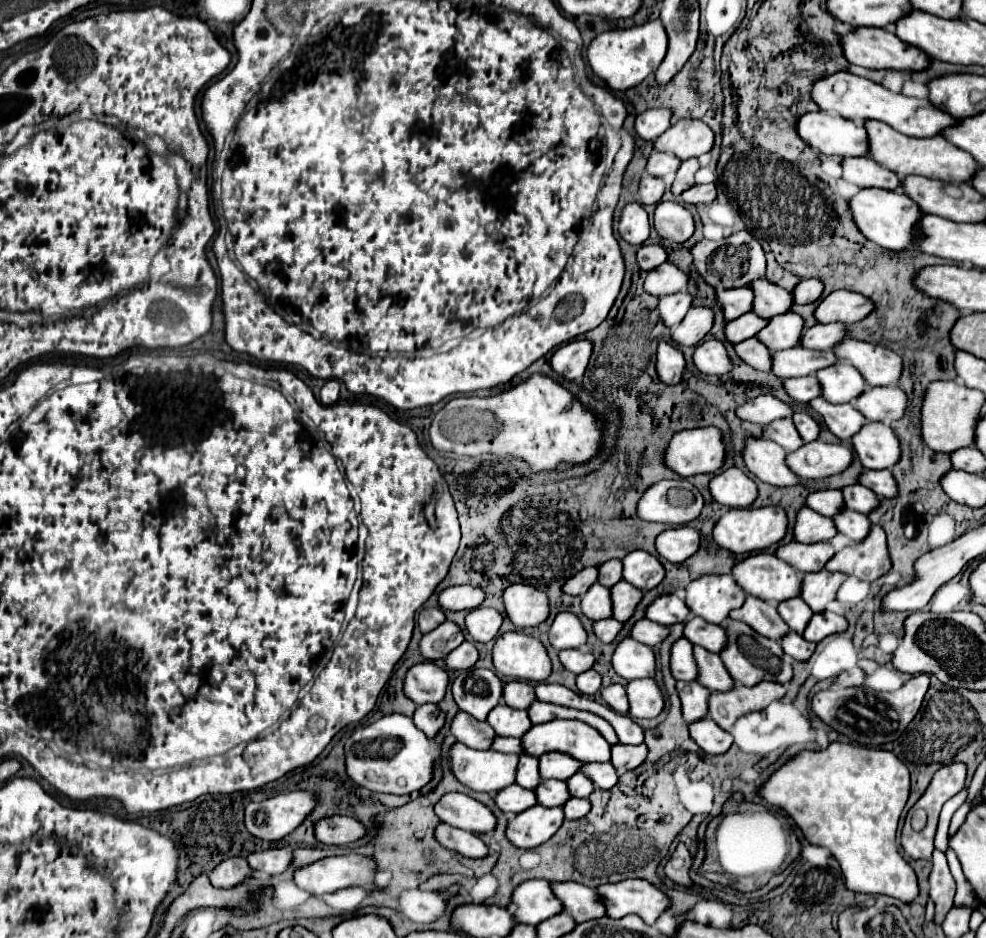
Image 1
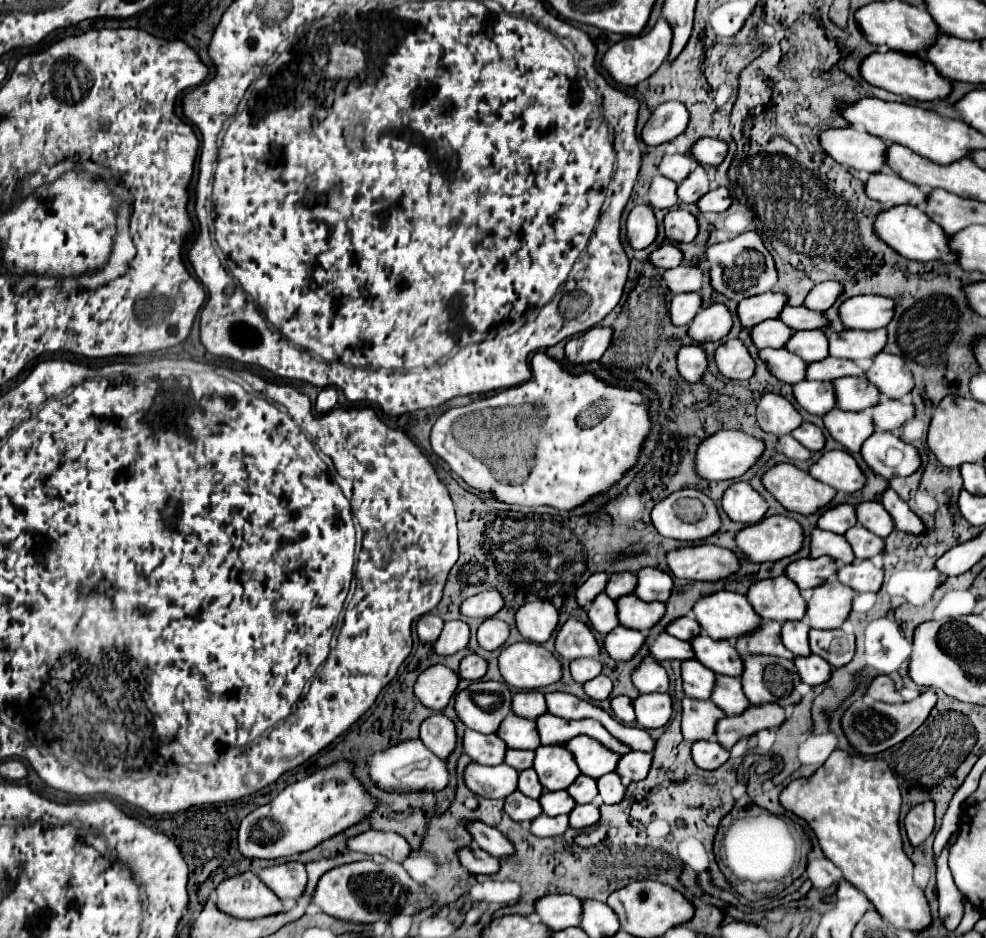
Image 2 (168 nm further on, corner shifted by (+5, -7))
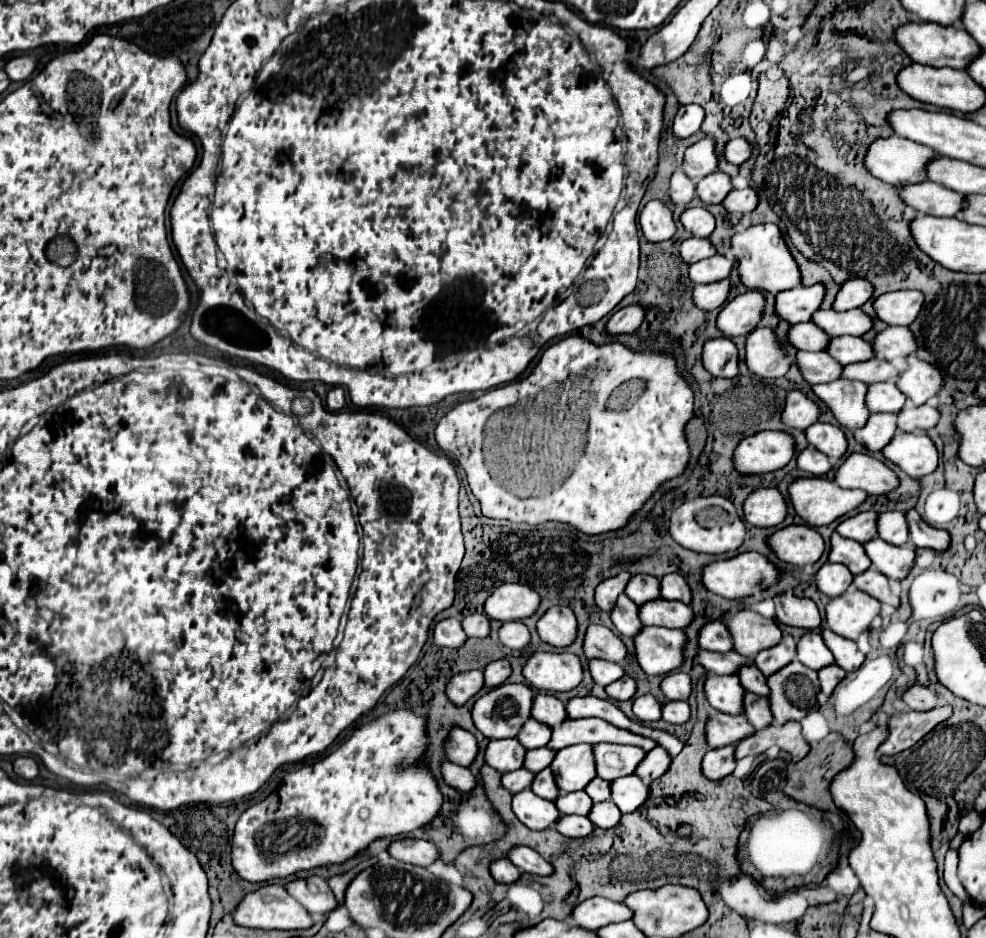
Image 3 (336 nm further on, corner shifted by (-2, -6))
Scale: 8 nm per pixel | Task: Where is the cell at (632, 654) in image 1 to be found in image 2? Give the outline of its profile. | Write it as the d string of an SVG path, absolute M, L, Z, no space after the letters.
M644 659L642 665L632 673L632 683L640 693L666 693L670 687L668 673L654 659Z

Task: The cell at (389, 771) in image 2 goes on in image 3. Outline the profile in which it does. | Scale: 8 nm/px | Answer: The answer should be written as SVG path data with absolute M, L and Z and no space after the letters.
M443 760L441 762L441 776L445 780L447 786L459 790L459 792L467 792L475 786L475 776L469 772L469 768L463 768L463 766L457 766L449 760Z

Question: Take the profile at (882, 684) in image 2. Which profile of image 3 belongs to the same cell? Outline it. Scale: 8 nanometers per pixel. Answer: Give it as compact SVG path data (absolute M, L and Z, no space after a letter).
M913 684L909 686L903 694L901 694L901 700L907 704L907 708L911 710L931 710L935 708L935 692L927 686L919 686L919 684Z

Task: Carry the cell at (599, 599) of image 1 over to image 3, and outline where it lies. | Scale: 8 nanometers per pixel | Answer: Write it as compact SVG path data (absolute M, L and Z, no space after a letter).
M619 594L615 610L611 610L609 616L611 616L613 626L617 628L617 632L621 636L633 638L641 630L641 622L639 622L637 610L639 610L639 606L635 602L631 602L625 594Z

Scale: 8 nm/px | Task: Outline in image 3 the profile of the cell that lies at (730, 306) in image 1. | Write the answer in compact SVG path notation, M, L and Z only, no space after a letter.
M821 284L815 286L797 286L785 292L775 294L775 314L781 320L791 324L807 322L811 314L819 308L823 300L825 288Z

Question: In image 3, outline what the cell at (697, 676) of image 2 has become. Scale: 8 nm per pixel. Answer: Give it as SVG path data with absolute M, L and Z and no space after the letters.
M707 674L705 676L705 698L707 702L725 714L739 714L741 712L741 700L743 700L743 686L735 674L729 676L717 676L717 674Z

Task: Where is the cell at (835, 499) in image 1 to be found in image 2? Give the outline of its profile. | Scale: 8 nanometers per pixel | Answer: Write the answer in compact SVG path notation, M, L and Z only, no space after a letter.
M846 503L824 511L822 517L818 519L818 527L820 529L832 531L832 533L838 533L838 535L844 535L856 523L858 523L858 519L856 519L856 507L854 505L846 505Z

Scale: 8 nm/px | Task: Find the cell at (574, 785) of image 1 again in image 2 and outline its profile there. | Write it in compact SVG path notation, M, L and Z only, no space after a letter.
M580 775L576 779L576 783L572 783L572 787L568 787L568 793L574 797L576 803L592 803L598 795L598 789L596 789L596 781L588 775Z

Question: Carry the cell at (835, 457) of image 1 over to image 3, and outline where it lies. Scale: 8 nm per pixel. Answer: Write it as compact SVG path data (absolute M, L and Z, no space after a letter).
M851 454L835 472L841 488L859 488L867 494L885 494L897 486L897 476L883 462L869 454Z

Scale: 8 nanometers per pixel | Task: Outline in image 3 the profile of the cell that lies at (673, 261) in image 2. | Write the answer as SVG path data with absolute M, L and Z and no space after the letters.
M689 238L681 242L681 260L685 264L693 264L703 258L711 258L713 254L715 254L715 248L707 238Z

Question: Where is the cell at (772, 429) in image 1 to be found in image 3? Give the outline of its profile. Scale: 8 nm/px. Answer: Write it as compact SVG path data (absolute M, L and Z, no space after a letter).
M807 446L797 456L797 468L803 470L803 472L809 472L813 476L817 476L817 474L829 472L831 470L831 462L829 462L829 458L825 454L821 454L819 450L815 450L813 446Z

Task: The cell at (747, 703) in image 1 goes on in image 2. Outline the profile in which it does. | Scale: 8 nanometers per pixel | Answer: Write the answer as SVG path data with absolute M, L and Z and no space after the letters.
M764 703L758 707L746 709L738 717L724 717L720 719L716 727L716 741L724 749L732 749L734 743L738 743L742 737L750 737L758 731L780 727L786 721L784 709L776 703Z

